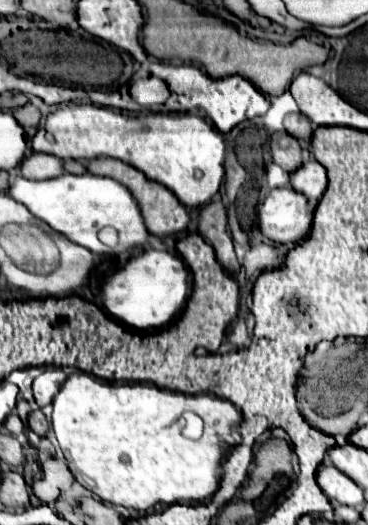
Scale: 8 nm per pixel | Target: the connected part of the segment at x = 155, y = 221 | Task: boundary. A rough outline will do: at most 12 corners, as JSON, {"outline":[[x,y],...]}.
{"outline":[[95,158],[87,170],[133,192],[147,230],[179,234],[189,214],[177,196],[137,168]]}

